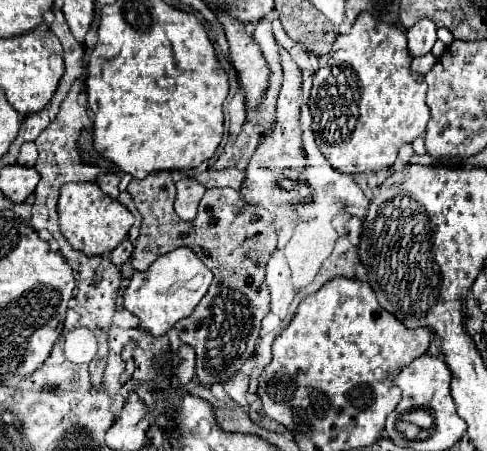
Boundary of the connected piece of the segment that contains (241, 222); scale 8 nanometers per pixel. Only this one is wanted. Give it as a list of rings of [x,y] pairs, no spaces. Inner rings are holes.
[[[159,172],[153,176],[147,176],[143,180],[133,178],[127,186],[127,192],[133,196],[137,210],[143,216],[143,226],[141,226],[141,236],[137,238],[137,246],[133,252],[133,268],[143,272],[147,270],[161,254],[167,254],[175,248],[191,248],[207,268],[215,274],[207,294],[203,300],[197,304],[193,314],[189,318],[183,318],[175,324],[175,330],[181,338],[183,344],[191,346],[197,354],[197,364],[195,364],[195,378],[203,386],[211,386],[215,382],[227,382],[231,380],[239,368],[245,364],[245,360],[255,352],[257,340],[259,340],[259,330],[261,330],[261,320],[269,312],[269,288],[265,284],[265,266],[277,248],[277,230],[275,230],[275,220],[273,214],[267,212],[265,208],[251,206],[247,204],[241,194],[233,188],[211,188],[205,192],[199,204],[199,214],[195,220],[185,222],[181,220],[175,210],[173,210],[173,192],[165,190],[163,192],[163,182],[173,182],[169,178],[169,172]]]

